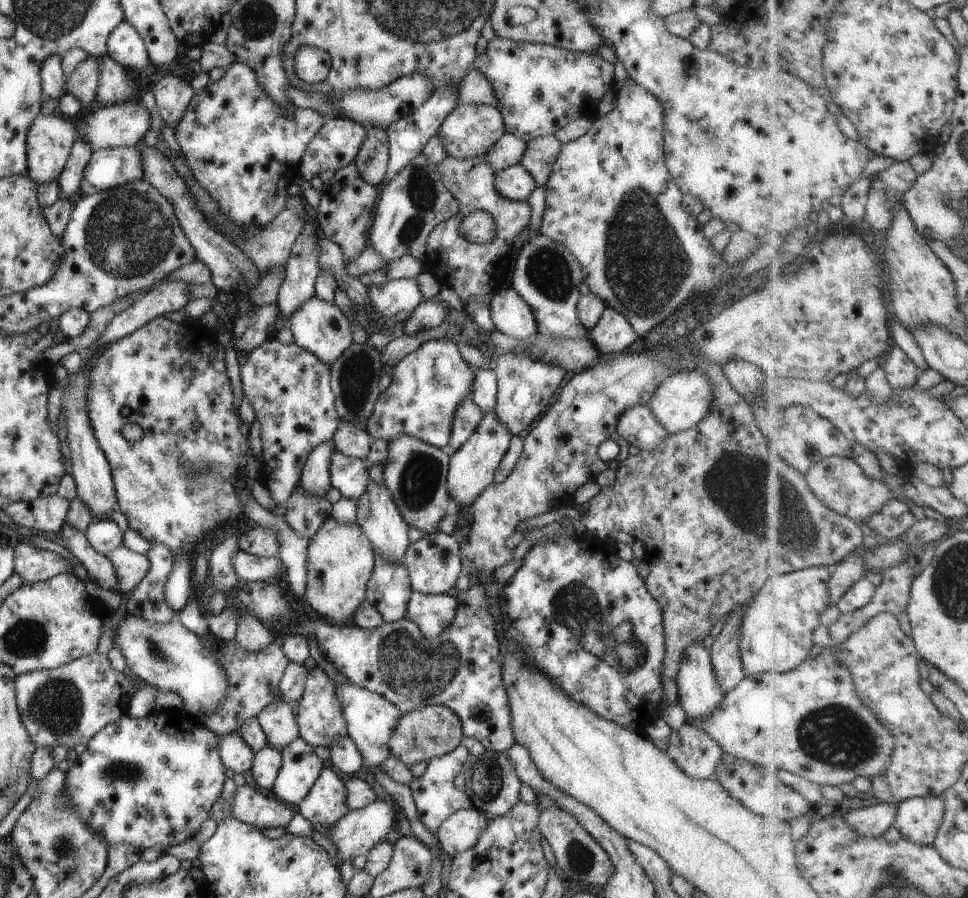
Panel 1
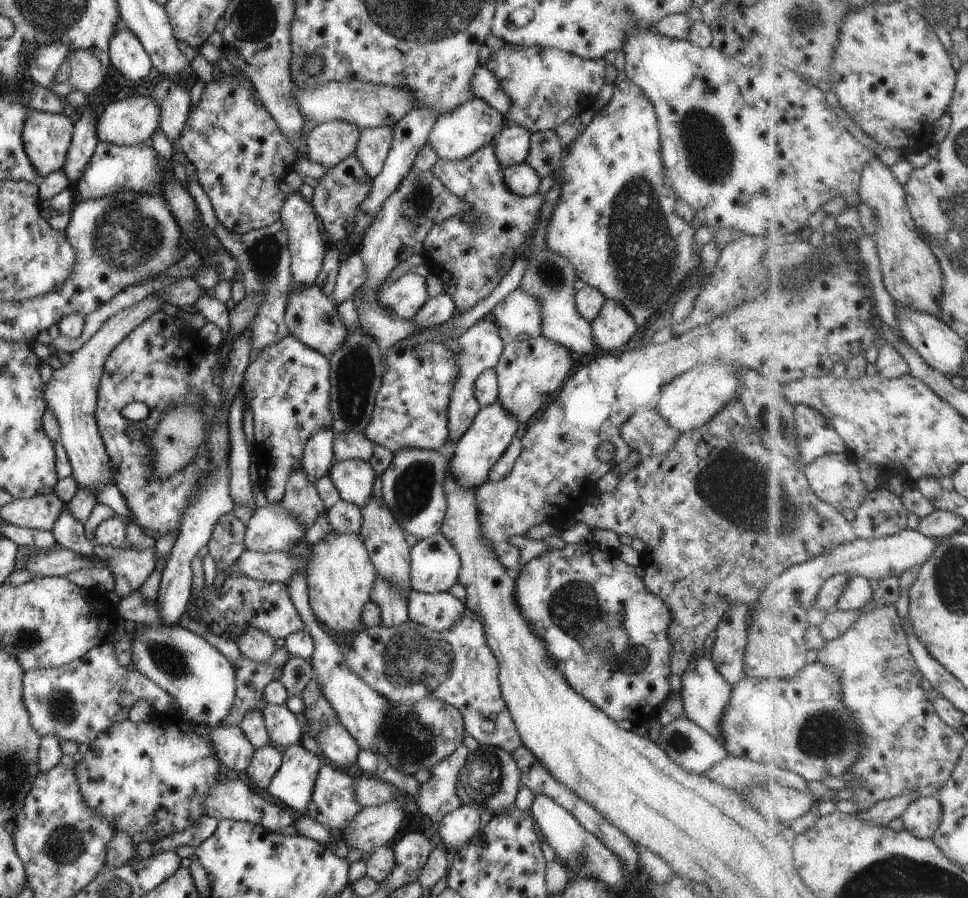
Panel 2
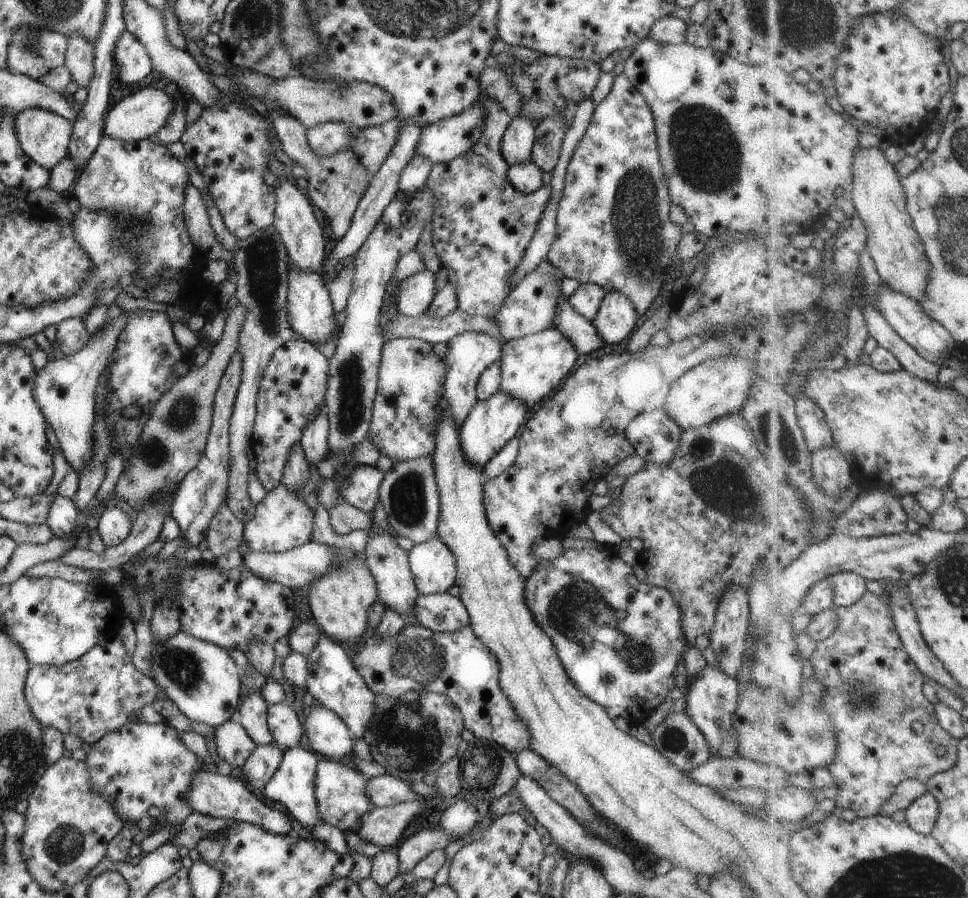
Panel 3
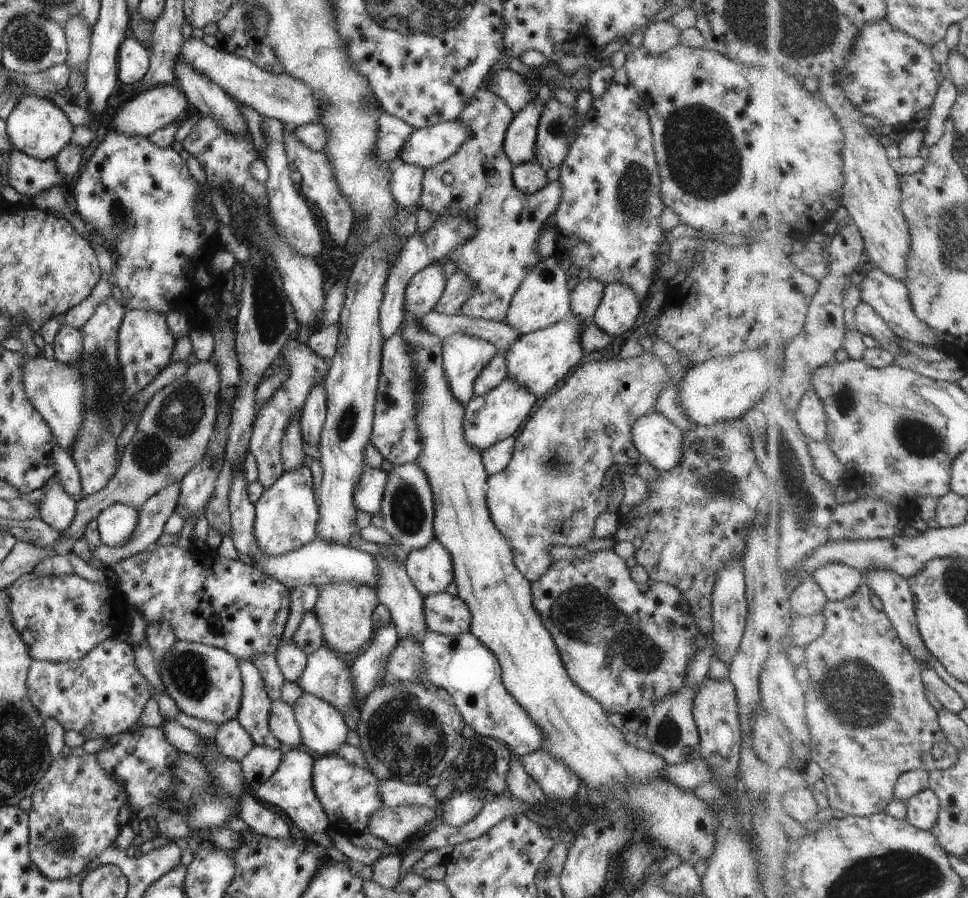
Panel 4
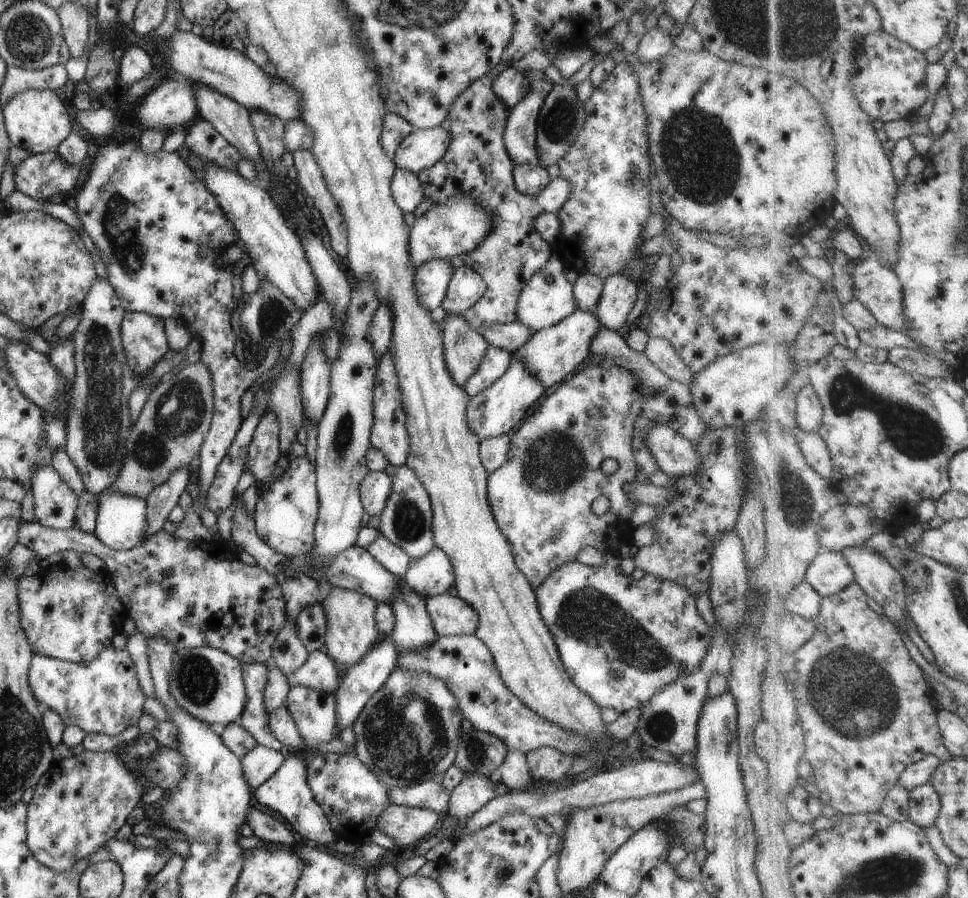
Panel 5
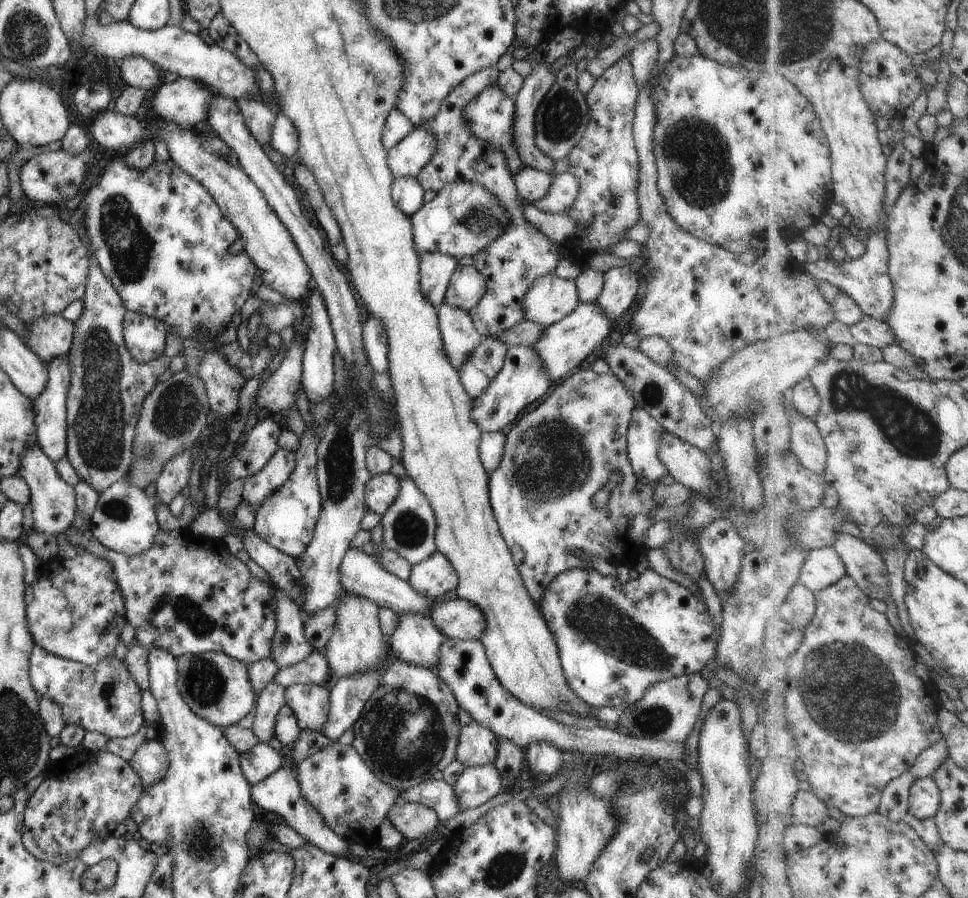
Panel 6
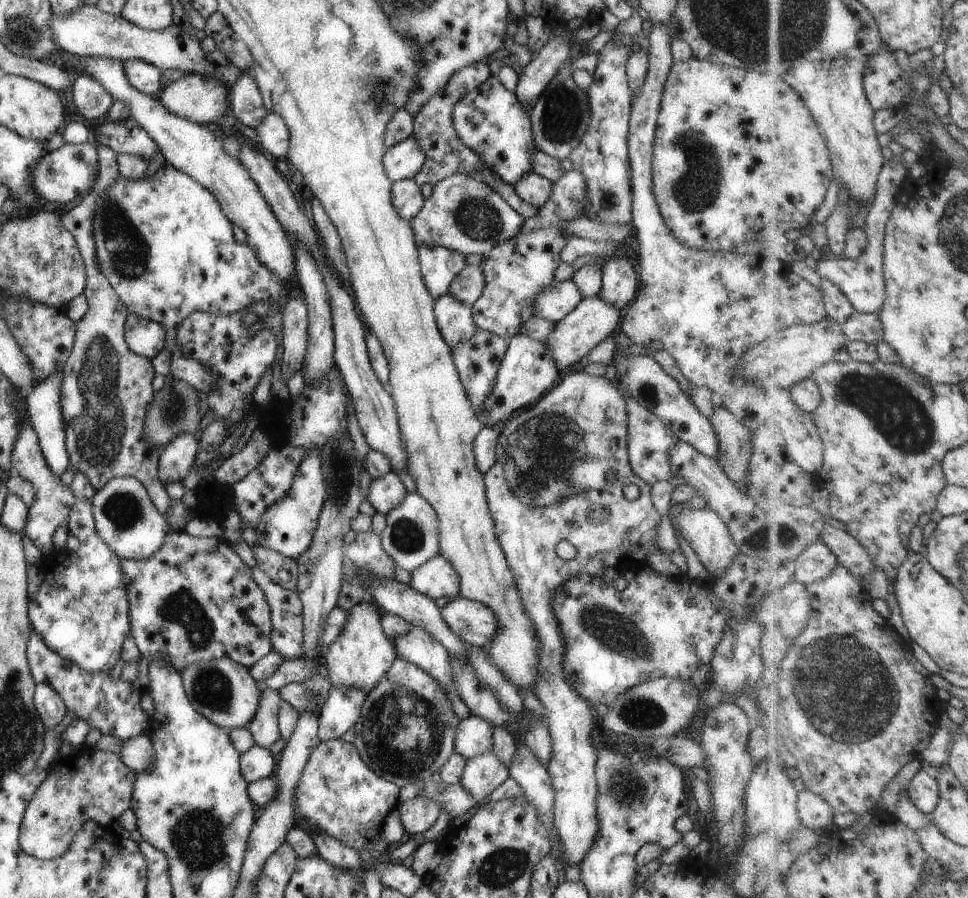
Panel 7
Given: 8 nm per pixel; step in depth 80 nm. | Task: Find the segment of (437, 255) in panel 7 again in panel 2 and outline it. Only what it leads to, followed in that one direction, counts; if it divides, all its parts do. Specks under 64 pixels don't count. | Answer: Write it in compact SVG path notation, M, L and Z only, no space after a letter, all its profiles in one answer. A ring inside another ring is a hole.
M410 271L403 274L387 288L379 290L377 303L397 318L411 319L429 298L425 279L426 273L419 275L416 271Z

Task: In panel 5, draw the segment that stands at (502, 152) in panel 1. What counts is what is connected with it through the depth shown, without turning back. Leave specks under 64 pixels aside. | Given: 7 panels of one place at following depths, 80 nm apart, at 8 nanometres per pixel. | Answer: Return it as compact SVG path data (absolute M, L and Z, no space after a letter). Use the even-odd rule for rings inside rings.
M547 78L531 82L505 118L502 142L513 165L541 166L536 152L536 117L551 88L552 83Z

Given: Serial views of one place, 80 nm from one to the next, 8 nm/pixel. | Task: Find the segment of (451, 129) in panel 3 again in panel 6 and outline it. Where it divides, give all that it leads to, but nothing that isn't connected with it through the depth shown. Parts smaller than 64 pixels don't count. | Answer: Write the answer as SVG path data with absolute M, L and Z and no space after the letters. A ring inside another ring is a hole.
M415 127L400 142L397 142L387 154L387 168L394 178L417 177L417 174L431 160L435 152L435 138L427 130Z

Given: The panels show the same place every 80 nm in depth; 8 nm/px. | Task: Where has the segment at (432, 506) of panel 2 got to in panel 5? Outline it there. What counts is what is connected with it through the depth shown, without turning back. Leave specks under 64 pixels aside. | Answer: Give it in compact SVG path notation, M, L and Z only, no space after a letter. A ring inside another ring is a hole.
M399 466L391 477L391 492L381 514L379 514L379 533L393 546L403 550L409 558L421 558L434 547L431 532L432 510L427 492L419 484L411 468Z

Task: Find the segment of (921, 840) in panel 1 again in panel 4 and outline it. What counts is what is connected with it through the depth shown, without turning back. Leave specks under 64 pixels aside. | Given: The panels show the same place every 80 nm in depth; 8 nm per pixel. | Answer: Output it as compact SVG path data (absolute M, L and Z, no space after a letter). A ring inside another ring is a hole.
M925 789L906 802L905 820L922 831L933 831L942 806L934 790Z

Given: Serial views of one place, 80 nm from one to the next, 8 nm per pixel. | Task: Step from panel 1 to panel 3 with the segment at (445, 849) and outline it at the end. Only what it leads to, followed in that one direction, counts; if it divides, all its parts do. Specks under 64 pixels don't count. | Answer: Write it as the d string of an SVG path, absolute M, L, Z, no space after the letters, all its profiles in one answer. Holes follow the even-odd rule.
M458 795L452 802L441 811L439 827L453 836L461 836L471 830L471 826L479 820L479 814L475 804L467 800L467 797Z

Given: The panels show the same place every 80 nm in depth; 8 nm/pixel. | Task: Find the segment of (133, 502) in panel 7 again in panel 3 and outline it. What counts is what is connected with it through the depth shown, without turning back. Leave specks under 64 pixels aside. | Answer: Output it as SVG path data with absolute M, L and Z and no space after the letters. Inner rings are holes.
M106 507L97 521L97 534L105 547L117 546L127 538L132 523L129 517L117 507Z

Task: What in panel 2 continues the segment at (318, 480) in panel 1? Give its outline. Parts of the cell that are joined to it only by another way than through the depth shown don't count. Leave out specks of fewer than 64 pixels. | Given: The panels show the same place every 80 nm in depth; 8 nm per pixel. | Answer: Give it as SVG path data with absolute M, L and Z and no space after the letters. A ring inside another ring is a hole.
M321 428L321 430L313 432L311 438L303 446L300 464L303 468L303 474L307 474L307 478L311 483L328 475L333 459L333 436L334 434L330 428Z

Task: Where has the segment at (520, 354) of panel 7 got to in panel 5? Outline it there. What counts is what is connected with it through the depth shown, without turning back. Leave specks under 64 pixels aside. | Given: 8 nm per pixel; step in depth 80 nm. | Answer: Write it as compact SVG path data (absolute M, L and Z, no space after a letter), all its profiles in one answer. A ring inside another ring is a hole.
M509 353L509 366L502 376L491 382L487 388L473 397L469 397L465 420L467 428L479 439L499 436L509 432L523 418L523 414L545 392L545 388L537 382L537 378L523 368L523 364Z

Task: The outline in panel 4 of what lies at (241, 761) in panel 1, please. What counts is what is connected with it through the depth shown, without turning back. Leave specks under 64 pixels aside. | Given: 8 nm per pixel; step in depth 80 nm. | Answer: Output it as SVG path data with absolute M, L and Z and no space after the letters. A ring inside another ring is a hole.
M233 718L218 725L214 744L223 756L240 761L253 748L254 742L251 740L250 734L237 722L237 719Z

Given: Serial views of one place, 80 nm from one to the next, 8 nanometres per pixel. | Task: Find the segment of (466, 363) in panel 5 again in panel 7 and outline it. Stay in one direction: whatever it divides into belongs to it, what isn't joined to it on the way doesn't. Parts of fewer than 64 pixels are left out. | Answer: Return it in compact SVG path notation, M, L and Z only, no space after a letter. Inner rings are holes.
M441 294L433 299L433 316L450 350L475 334L470 306L455 300L451 294Z

